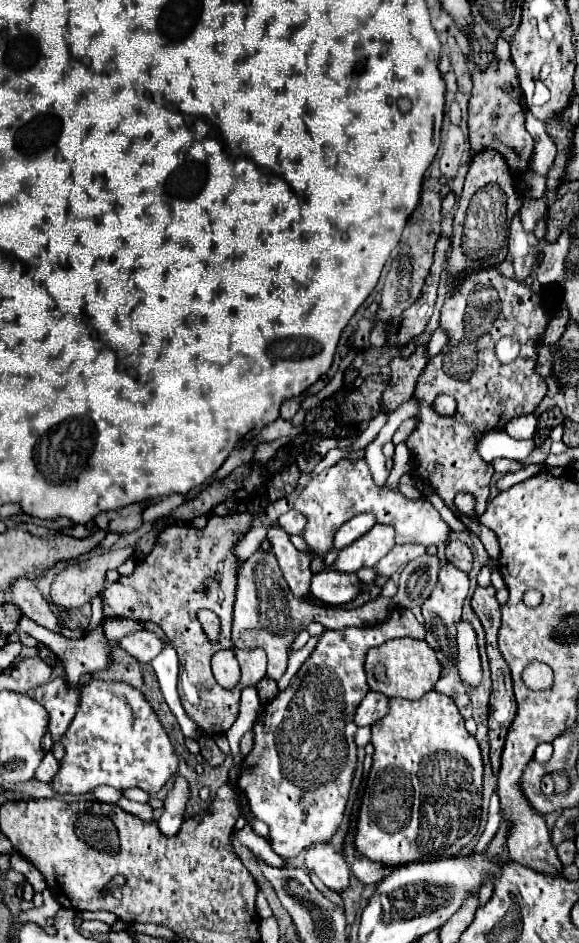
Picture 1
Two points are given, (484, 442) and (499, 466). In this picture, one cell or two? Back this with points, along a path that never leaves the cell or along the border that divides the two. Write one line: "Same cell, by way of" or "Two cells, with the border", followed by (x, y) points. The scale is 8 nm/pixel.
Two cells, with the border (492, 463), (495, 459), (500, 459), (501, 457), (505, 459), (512, 459), (515, 461), (521, 461), (523, 463)

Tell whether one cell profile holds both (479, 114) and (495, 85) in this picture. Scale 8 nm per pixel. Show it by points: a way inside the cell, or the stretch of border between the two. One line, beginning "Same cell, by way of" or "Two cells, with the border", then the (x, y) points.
Same cell, by way of (492, 101)

